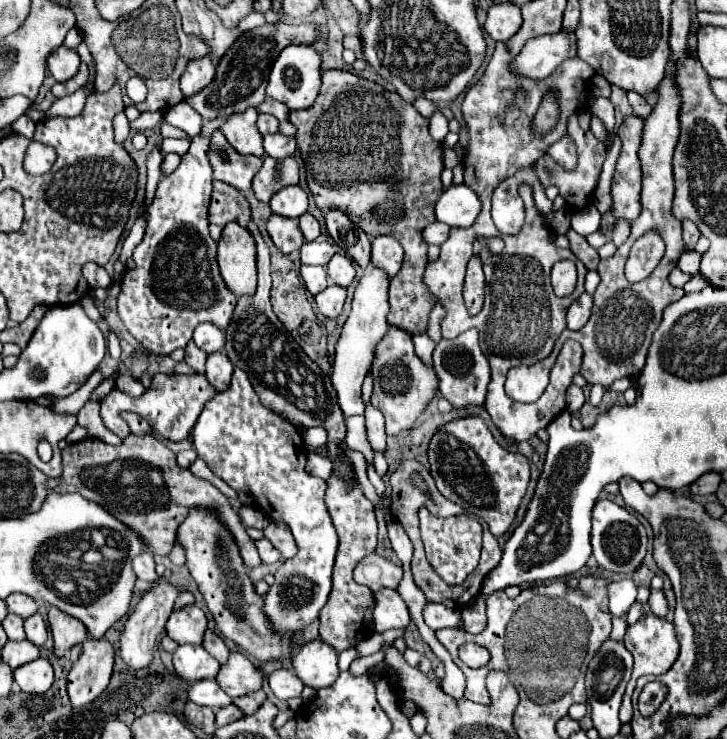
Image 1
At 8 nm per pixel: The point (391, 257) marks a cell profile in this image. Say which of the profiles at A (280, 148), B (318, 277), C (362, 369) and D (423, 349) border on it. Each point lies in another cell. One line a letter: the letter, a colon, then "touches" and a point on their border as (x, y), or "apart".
A: apart
B: apart
C: touches (382, 270)
D: apart

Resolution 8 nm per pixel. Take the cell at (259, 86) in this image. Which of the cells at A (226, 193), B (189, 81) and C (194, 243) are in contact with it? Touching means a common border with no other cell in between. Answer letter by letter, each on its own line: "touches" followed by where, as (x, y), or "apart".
A: apart
B: touches (209, 82)
C: touches (215, 118)

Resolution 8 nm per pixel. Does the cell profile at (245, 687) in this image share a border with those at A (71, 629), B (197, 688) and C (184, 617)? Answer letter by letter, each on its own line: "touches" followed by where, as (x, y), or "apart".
A: apart
B: touches (223, 689)
C: apart

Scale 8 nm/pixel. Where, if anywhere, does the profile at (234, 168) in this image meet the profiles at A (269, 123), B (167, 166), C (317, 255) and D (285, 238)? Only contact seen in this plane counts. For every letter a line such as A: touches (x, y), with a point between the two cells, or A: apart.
A: apart
B: apart
C: apart
D: apart

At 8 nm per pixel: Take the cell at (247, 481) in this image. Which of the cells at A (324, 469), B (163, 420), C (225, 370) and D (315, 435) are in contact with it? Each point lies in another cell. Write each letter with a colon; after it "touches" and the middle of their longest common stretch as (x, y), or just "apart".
A: touches (309, 473)
B: touches (201, 412)
C: touches (229, 382)
D: touches (303, 441)

